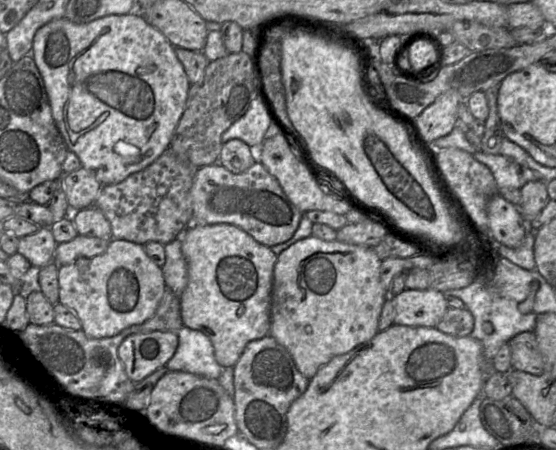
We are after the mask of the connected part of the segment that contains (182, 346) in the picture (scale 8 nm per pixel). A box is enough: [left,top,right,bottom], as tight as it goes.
[167,326,222,379]

